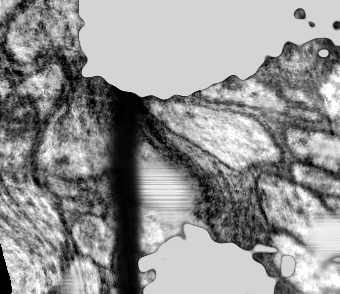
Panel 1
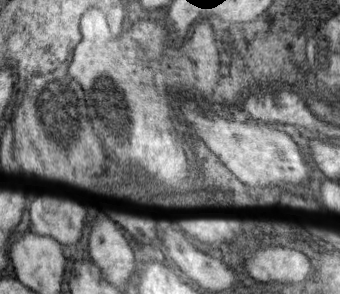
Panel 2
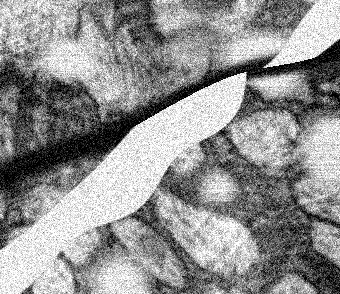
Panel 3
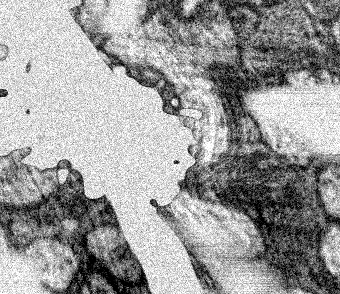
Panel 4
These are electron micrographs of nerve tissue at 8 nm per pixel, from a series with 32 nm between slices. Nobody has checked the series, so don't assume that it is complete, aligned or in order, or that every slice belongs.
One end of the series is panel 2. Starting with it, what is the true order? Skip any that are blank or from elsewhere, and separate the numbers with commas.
2, 1, 4, 3

